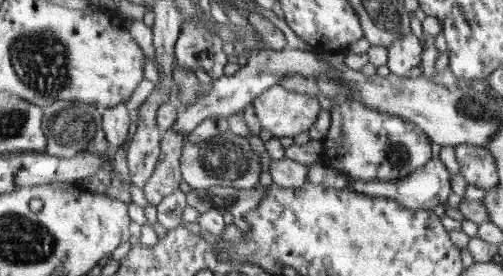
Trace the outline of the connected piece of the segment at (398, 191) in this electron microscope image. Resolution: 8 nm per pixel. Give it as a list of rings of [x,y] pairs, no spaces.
[[[432,159],[422,169],[407,175],[405,178],[397,179],[390,182],[365,181],[356,180],[349,183],[349,188],[363,192],[366,195],[373,195],[375,197],[387,197],[397,200],[399,204],[407,208],[417,208],[419,210],[429,210],[437,205],[444,205],[449,193],[451,193],[451,184],[449,184],[449,172],[441,159]]]

